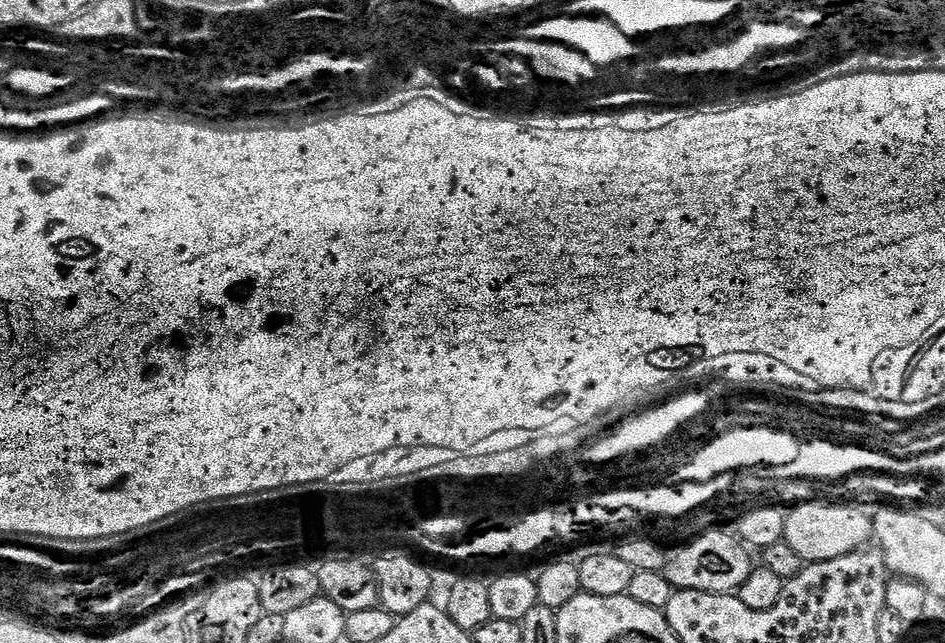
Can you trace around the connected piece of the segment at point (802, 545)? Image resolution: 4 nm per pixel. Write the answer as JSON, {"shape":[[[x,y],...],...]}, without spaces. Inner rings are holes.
{"shape":[[[813,502],[795,505],[788,512],[784,541],[805,562],[842,558],[865,547],[874,536],[874,520],[860,508],[847,508],[844,502]]]}

